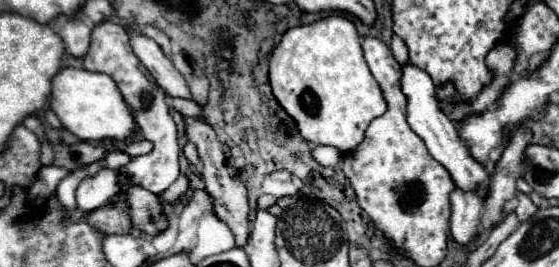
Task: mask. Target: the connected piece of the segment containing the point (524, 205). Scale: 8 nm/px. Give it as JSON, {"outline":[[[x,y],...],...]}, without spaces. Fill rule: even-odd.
{"outline":[[[517,191],[515,193],[515,197],[517,197],[517,207],[515,207],[515,213],[517,213],[517,219],[519,221],[525,221],[525,219],[529,219],[535,211],[537,211],[537,207],[533,205],[533,201],[529,199],[529,195],[527,193],[521,193],[521,191]]]}

